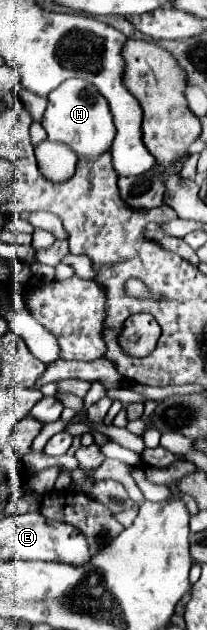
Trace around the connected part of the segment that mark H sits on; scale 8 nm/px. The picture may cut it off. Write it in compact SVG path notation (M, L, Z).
M67 79L49 93L49 103L41 125L47 131L47 139L69 143L77 155L85 155L87 159L95 159L95 155L109 151L115 135L113 115L105 103L105 97L97 91L97 87L85 83L85 79Z

